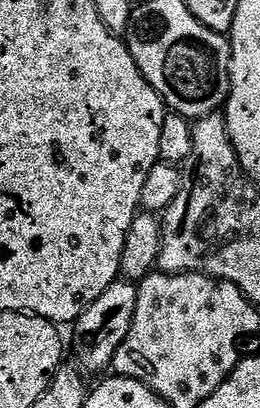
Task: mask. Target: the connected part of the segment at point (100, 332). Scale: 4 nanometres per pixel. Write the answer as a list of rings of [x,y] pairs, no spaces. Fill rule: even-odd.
[[[118,280],[98,296],[98,300],[91,302],[80,314],[74,323],[76,331],[72,334],[70,350],[76,353],[75,361],[81,371],[89,375],[96,374],[99,370],[108,370],[112,365],[114,356],[126,340],[134,320],[134,308],[138,304],[138,286],[135,282]],[[80,361],[80,362],[79,362]],[[89,370],[89,371],[88,371]]]

